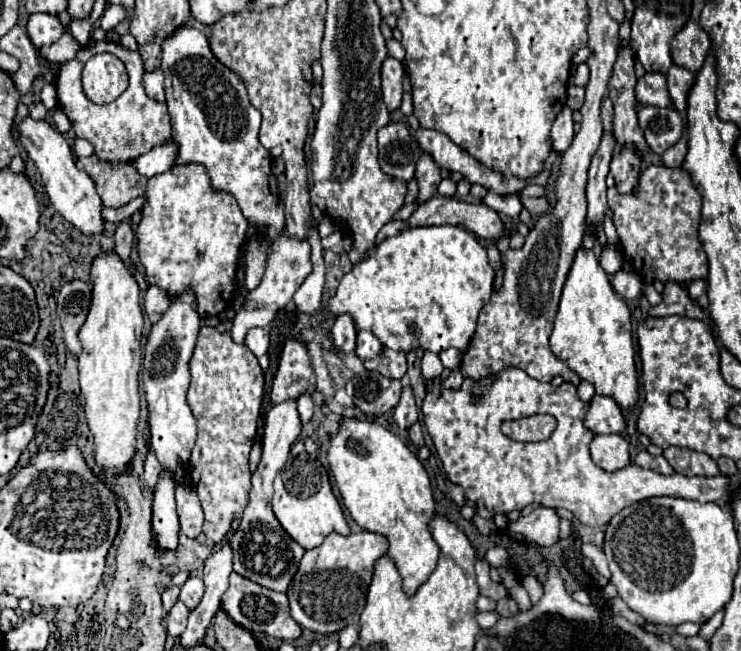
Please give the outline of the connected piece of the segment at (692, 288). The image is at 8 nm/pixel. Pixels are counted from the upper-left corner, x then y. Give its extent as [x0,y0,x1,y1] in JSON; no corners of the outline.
[688,279,708,307]

